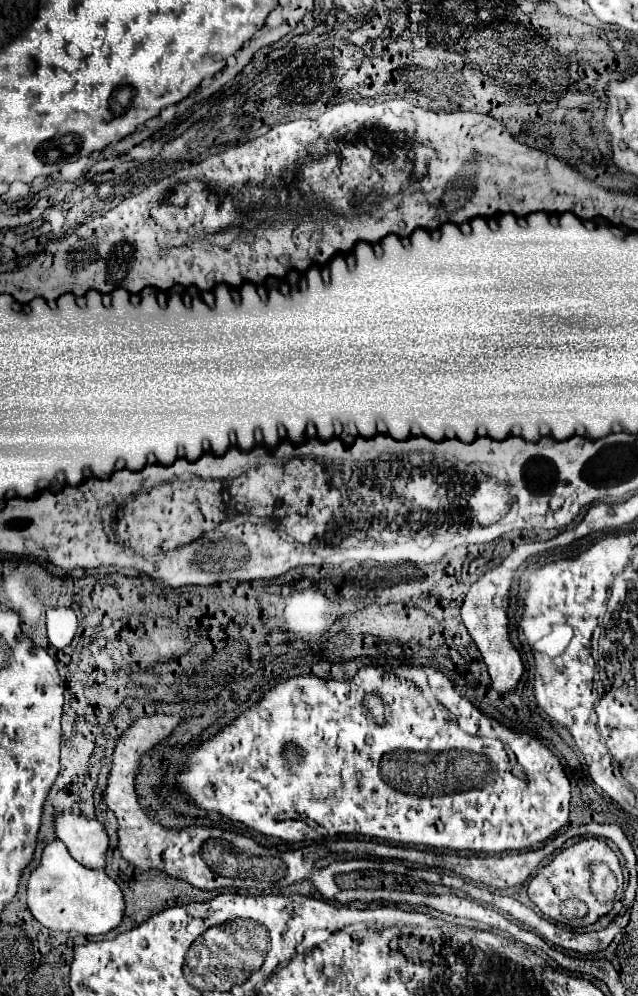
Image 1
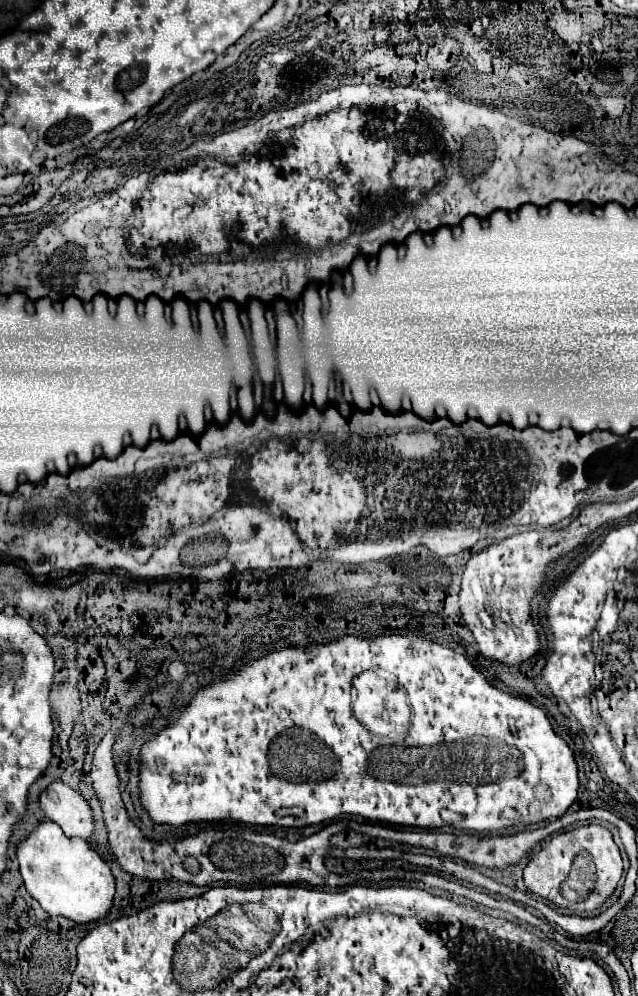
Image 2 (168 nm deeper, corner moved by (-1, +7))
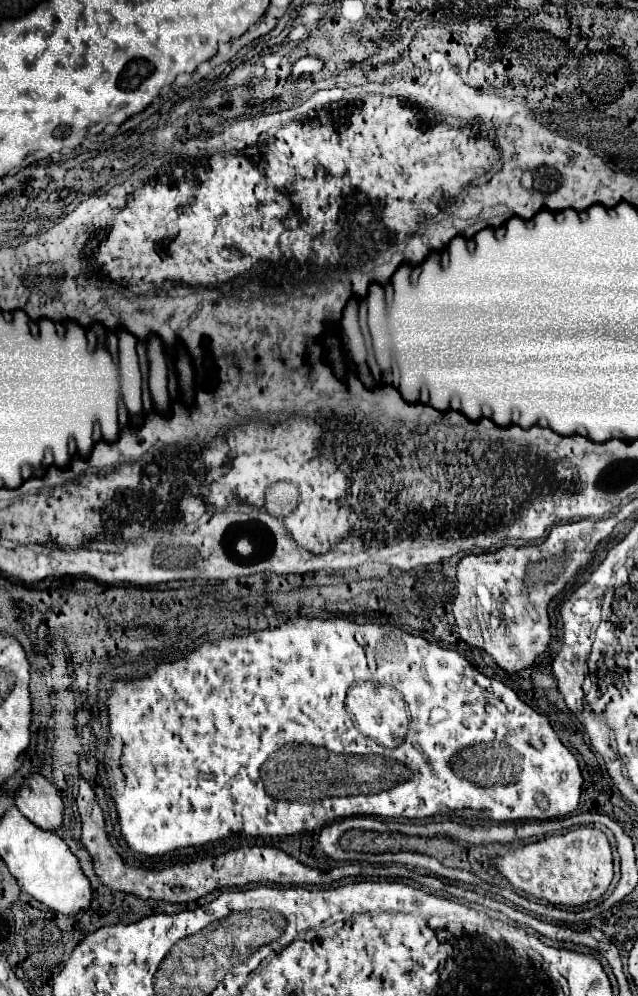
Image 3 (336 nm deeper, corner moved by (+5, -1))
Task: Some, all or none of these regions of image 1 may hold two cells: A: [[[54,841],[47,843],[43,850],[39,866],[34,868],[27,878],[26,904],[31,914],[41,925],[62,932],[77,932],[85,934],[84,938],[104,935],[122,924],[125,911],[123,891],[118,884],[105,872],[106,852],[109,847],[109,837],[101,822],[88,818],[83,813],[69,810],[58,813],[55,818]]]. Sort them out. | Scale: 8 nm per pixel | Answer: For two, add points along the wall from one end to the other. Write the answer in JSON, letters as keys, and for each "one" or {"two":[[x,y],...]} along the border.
{"A":{"two":[[56,839],[59,839],[67,851],[82,865],[103,869]]}}

